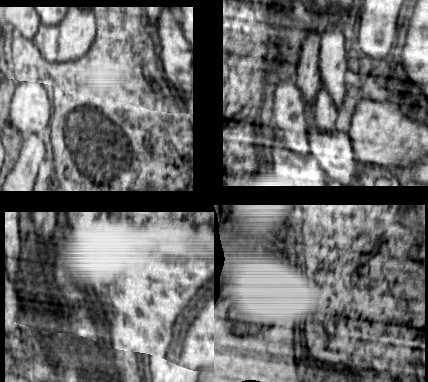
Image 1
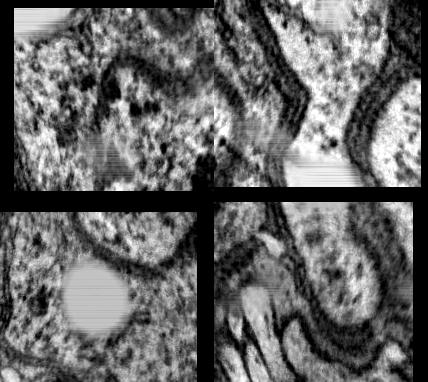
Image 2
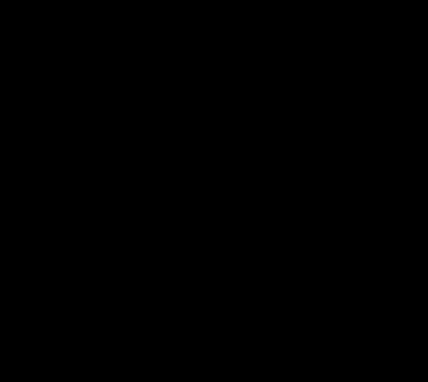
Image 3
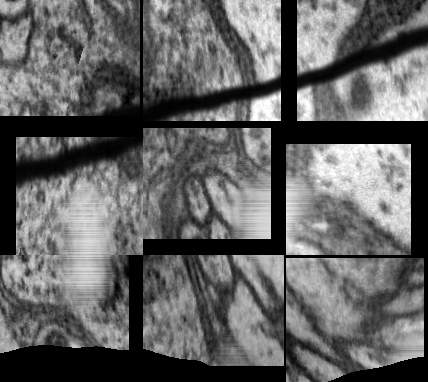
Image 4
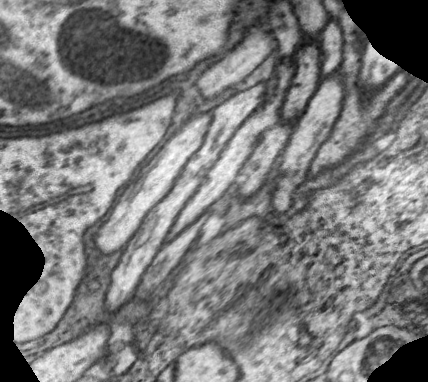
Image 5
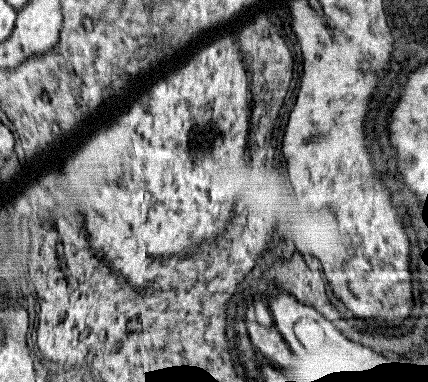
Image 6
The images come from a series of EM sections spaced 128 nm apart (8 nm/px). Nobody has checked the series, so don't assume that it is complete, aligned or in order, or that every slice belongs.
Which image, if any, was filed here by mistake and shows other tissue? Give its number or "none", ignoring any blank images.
none

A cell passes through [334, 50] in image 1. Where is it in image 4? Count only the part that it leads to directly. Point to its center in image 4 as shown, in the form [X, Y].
[227, 198]

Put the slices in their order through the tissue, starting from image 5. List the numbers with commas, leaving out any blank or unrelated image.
5, 1, 4, 2, 6

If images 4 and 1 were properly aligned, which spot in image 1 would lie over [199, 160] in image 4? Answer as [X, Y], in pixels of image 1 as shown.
[321, 54]

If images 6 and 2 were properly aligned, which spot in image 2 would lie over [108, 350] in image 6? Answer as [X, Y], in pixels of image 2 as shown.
[92, 352]

